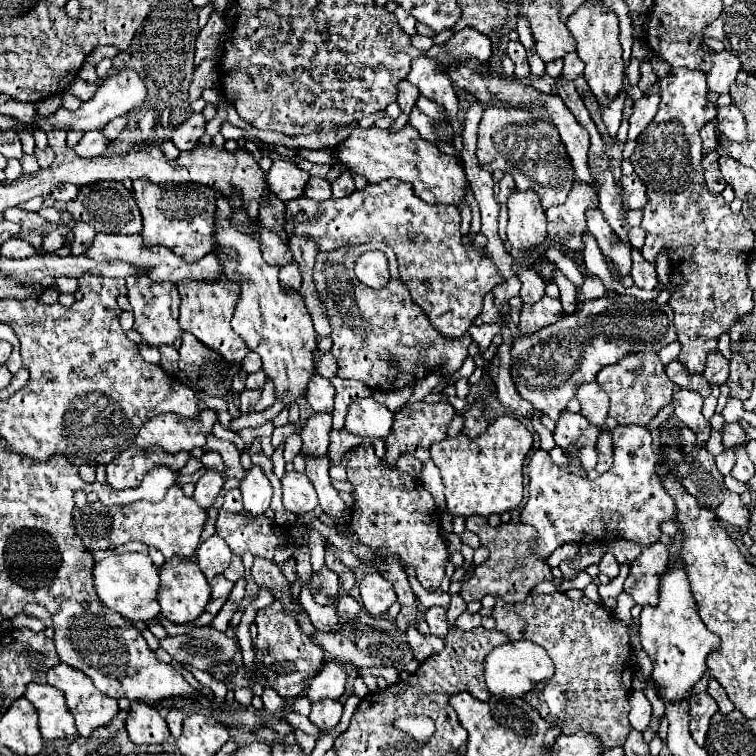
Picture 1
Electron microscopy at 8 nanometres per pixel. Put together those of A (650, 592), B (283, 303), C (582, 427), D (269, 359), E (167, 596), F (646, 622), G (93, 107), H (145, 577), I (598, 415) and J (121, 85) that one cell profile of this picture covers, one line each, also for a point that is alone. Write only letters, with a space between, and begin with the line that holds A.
A
B D
C
E
F
G J
H
I

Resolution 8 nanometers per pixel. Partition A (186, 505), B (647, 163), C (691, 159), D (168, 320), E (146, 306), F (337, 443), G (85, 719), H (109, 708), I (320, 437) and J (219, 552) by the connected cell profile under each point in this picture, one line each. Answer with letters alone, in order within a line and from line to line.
A
B C
D E
F
G H
I
J

